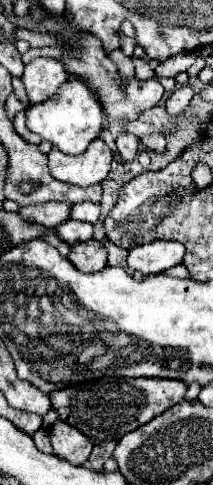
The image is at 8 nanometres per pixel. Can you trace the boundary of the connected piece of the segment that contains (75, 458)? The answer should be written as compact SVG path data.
M57 420L49 432L51 438L51 446L55 450L57 456L61 456L63 460L69 460L75 466L81 466L87 462L93 444L73 426Z

